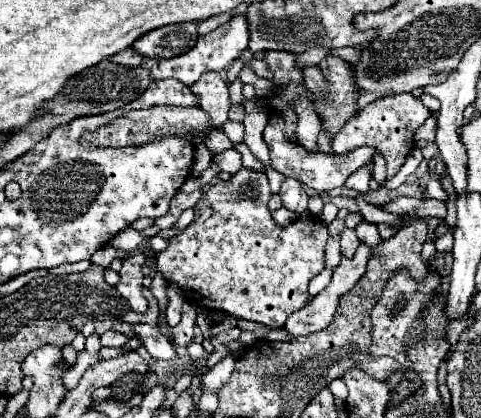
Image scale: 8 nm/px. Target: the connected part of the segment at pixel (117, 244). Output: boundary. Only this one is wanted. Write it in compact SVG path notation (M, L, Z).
M125 228L123 232L119 232L117 236L113 236L113 240L109 242L113 248L117 250L127 250L127 252L133 252L135 248L139 248L143 244L145 238L153 238L159 230L157 228L147 228L143 232L137 232L133 228Z

